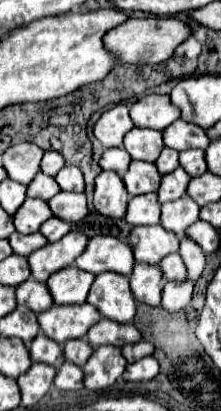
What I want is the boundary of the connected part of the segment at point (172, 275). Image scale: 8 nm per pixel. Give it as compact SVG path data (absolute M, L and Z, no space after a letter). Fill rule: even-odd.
M171 253L169 257L165 257L161 263L159 263L161 271L163 271L163 279L165 281L185 281L185 265L181 261L181 255L179 253Z

